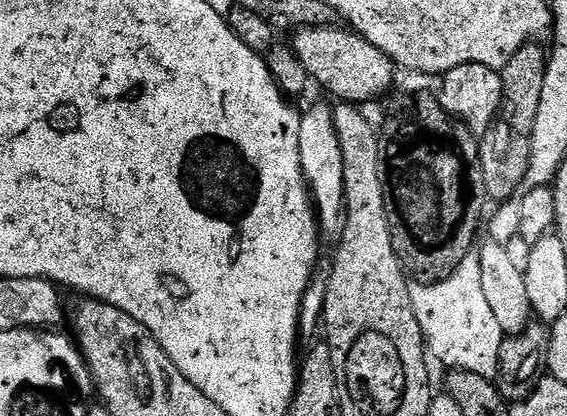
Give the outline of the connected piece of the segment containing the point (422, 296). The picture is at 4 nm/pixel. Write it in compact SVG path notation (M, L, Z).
M479 256L466 258L449 280L423 284L411 286L410 303L414 303L414 315L418 315L418 327L424 332L427 352L448 365L449 370L474 371L474 375L495 378L498 355L506 335L482 292Z

